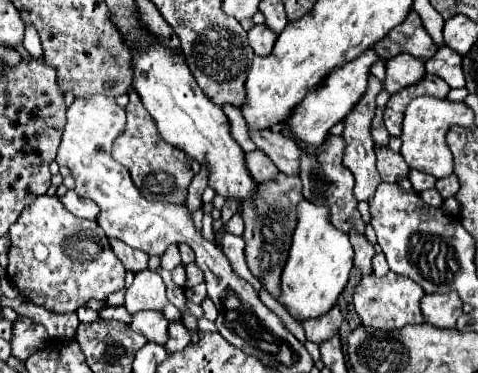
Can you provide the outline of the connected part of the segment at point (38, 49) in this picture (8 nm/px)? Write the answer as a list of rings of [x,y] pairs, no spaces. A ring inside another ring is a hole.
[[[26,25],[23,46],[31,54],[32,57],[38,59],[43,56],[43,50],[39,35],[33,25]]]

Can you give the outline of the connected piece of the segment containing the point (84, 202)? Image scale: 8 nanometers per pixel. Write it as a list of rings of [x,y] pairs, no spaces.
[[[67,191],[67,195],[61,197],[61,203],[79,219],[95,219],[97,215],[97,205],[89,199],[83,199],[79,197],[75,191]]]

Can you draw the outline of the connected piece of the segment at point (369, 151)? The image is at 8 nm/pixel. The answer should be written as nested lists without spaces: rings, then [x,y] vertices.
[[[369,75],[369,85],[367,85],[367,91],[365,95],[361,97],[361,101],[351,109],[351,113],[343,119],[343,125],[345,125],[345,131],[343,131],[343,139],[347,141],[347,149],[345,149],[345,157],[343,157],[343,163],[345,167],[351,169],[351,173],[355,175],[355,197],[359,201],[367,201],[373,197],[377,185],[381,183],[381,177],[375,169],[375,143],[371,139],[371,121],[373,121],[373,115],[375,115],[375,97],[377,93],[383,89],[381,81],[375,77],[375,75]]]

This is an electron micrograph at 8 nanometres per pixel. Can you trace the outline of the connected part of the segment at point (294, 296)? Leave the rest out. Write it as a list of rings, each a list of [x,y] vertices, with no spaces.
[[[307,199],[297,205],[297,227],[293,233],[293,245],[289,249],[289,259],[281,275],[283,293],[279,303],[285,305],[285,309],[299,321],[327,313],[345,289],[349,271],[353,267],[355,253],[349,235],[335,229],[329,217],[331,209],[325,205],[315,205]]]

